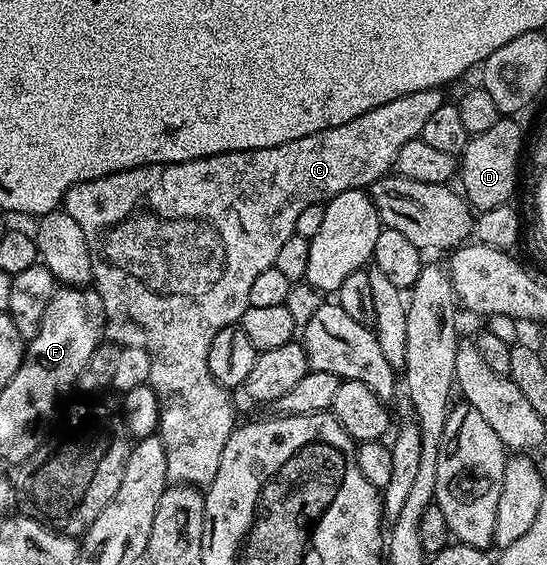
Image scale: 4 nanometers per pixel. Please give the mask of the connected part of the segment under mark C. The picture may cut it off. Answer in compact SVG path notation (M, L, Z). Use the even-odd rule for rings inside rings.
M442 89L413 92L409 96L389 100L389 104L381 104L377 108L357 116L357 120L349 120L349 124L337 124L337 128L325 128L321 132L301 136L301 140L289 140L289 144L277 144L273 148L261 148L260 150L238 150L188 162L162 162L152 166L135 166L131 170L113 172L109 176L101 176L97 180L89 180L69 188L61 206L69 216L73 216L77 220L82 231L85 232L85 239L88 241L91 253L93 288L101 296L103 305L106 337L120 348L124 346L145 348L145 352L149 352L151 357L149 384L157 392L159 401L157 436L165 444L168 483L206 488L211 485L213 476L217 476L217 468L221 465L221 452L225 452L225 444L231 433L235 431L237 419L235 419L235 406L231 403L232 391L217 380L213 380L213 376L209 372L209 347L213 345L213 336L217 336L217 332L221 332L221 328L236 325L242 319L249 306L249 291L251 291L253 279L261 272L265 272L265 268L275 265L277 252L281 252L285 240L289 240L296 234L297 216L301 216L301 212L305 212L305 208L326 203L327 199L346 190L370 188L374 182L378 182L380 178L384 177L394 167L397 152L401 152L401 147L409 144L409 140L420 137L429 116L433 116L433 112L437 112L437 108L445 105L443 94Z

